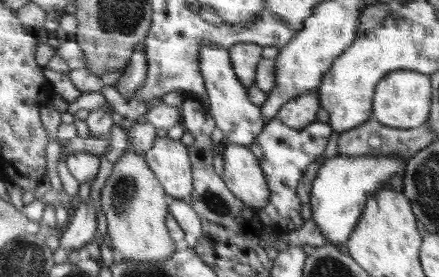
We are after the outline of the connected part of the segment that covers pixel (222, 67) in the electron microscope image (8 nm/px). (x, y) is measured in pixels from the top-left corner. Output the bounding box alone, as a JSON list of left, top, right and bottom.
[198,46,264,148]

